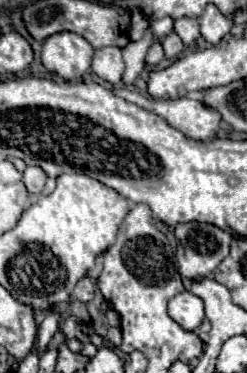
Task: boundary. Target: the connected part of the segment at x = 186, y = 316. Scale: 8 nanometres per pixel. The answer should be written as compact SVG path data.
M184 290L168 302L168 314L186 330L196 330L204 320L204 304L198 296Z

